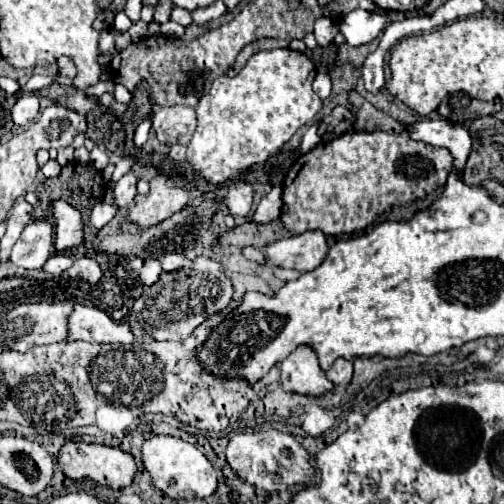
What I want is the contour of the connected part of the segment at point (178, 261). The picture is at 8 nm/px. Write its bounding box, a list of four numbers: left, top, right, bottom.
[160,254,184,272]

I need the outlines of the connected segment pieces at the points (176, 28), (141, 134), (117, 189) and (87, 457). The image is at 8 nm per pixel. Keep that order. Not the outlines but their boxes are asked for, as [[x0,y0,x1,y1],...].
[[160,21,185,38],[134,118,152,146],[114,172,136,210],[58,442,136,490]]

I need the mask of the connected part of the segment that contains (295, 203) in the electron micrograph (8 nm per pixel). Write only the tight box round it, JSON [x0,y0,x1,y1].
[280,132,454,236]

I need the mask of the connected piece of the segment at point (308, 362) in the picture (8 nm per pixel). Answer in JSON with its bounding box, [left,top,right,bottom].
[278,346,334,396]

